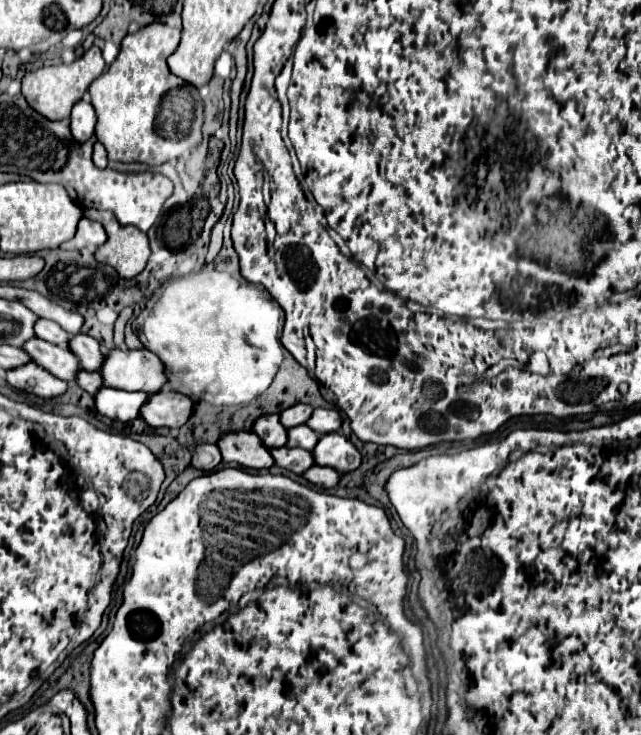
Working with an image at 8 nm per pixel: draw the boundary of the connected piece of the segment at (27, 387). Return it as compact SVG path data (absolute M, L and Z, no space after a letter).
M33 362L7 370L7 382L13 388L23 390L25 394L39 396L39 398L53 398L67 390L67 382L47 374L47 370L43 370L41 366Z

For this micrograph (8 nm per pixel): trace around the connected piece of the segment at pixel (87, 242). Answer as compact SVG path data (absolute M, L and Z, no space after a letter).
M83 218L79 222L79 226L77 226L77 234L71 240L63 242L61 248L63 250L81 250L81 248L89 248L89 246L97 248L97 246L101 246L105 242L105 238L107 238L105 230L103 230L103 226L99 222Z

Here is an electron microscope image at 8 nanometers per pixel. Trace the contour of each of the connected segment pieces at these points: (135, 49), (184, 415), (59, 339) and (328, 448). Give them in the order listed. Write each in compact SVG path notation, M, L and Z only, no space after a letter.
M151 22L135 34L127 34L115 62L89 86L91 104L97 112L95 134L111 160L159 166L201 142L199 92L183 80L179 86L179 78L167 68L167 58L179 46L179 36L177 28L163 22Z
M159 390L147 398L139 410L139 416L153 428L181 428L191 416L191 410L191 398L173 390Z
M39 318L35 322L35 336L41 340L47 340L51 344L57 344L57 346L67 346L67 342L71 338L59 324L55 324L51 320L43 320L43 318Z
M325 434L319 438L315 450L311 450L315 464L329 466L337 472L351 472L359 468L361 454L359 450L341 434Z

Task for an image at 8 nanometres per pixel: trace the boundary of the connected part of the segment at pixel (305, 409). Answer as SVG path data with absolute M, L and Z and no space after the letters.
M295 404L295 406L287 408L287 410L283 410L283 412L279 414L279 420L281 420L281 424L283 424L285 428L293 428L293 426L305 424L307 418L311 416L311 410L313 410L313 408L307 406L307 404Z

